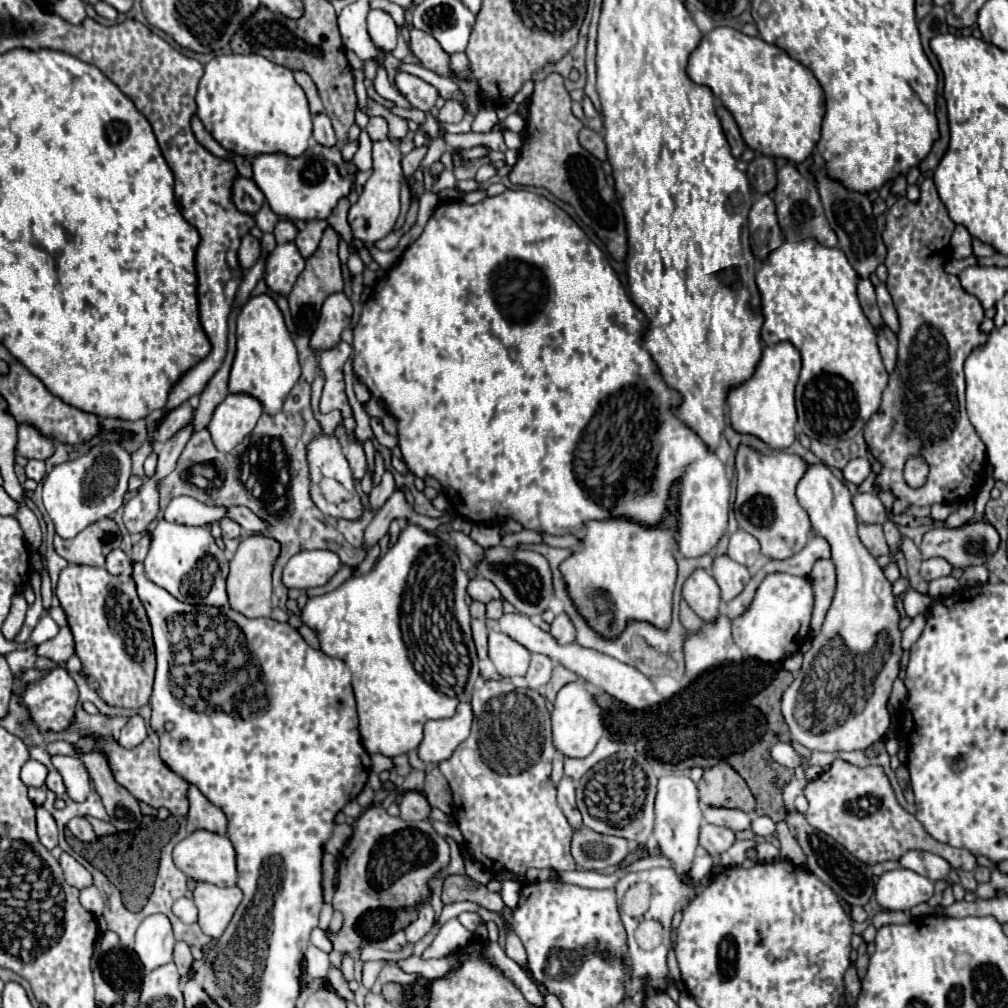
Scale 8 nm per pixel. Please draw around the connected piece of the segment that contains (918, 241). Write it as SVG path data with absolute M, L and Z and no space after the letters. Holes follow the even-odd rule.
M923 180L919 188L921 200L917 204L899 198L887 212L883 242L887 246L885 266L889 278L885 284L899 316L899 350L897 366L889 376L881 408L873 414L863 432L869 452L883 466L881 474L875 478L875 486L895 496L895 514L905 512L911 504L933 506L937 502L953 504L953 496L957 502L975 498L977 486L987 476L985 444L977 436L965 410L963 374L965 358L989 338L989 334L981 330L985 310L977 296L961 286L957 276L943 272L945 256L929 248L919 248L949 246L955 228L945 204L937 196L933 180ZM909 456L921 456L929 466L927 482L919 488L909 488L903 478L903 466Z

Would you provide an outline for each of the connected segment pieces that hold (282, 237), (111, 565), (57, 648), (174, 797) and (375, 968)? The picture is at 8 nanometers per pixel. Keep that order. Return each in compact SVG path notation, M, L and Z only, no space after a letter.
M279 220L273 234L277 238L277 244L285 244L285 242L291 242L297 236L297 228L289 220Z
M113 550L113 552L107 556L105 570L107 570L109 574L121 574L125 568L129 568L129 556L127 556L123 550Z
M63 626L55 638L37 646L37 656L51 656L51 660L69 660L73 652L73 634L67 626Z
M151 732L137 748L131 748L131 750L121 748L113 740L97 742L97 748L107 754L115 780L121 786L125 786L137 800L143 800L143 802L147 802L153 808L165 806L177 818L179 816L187 816L187 812L189 812L189 802L187 802L189 784L181 776L177 776L175 772L171 772L163 764L163 760L159 758L159 736L155 732Z
M385 960L365 961L363 966L363 984L371 986L375 982L380 969L386 964Z

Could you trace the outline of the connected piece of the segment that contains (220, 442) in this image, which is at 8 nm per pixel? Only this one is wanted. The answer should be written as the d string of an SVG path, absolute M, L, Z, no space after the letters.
M229 394L209 422L209 432L217 450L229 452L249 436L263 414L263 404L251 394Z

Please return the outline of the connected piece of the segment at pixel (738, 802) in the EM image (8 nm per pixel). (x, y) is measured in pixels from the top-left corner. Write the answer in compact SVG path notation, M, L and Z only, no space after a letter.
M719 762L717 766L707 768L703 778L697 782L697 786L699 786L699 798L703 804L741 808L745 812L755 810L755 798L747 782L727 762Z

